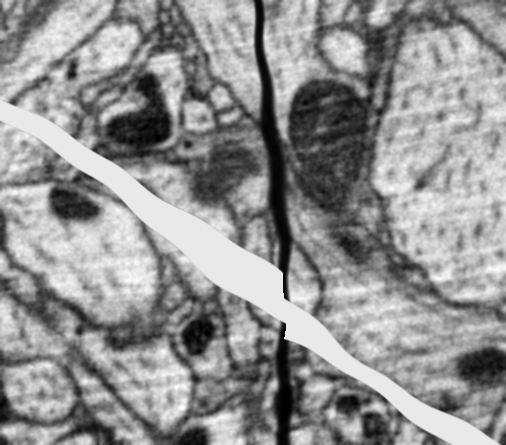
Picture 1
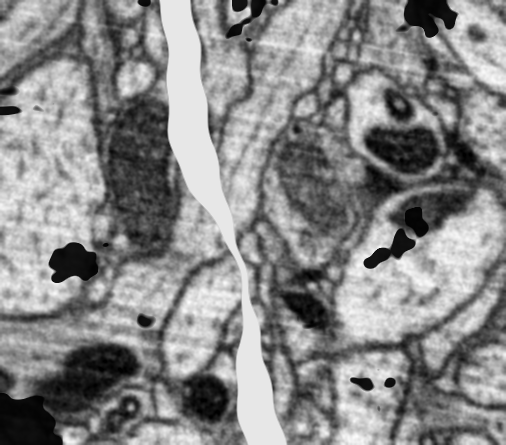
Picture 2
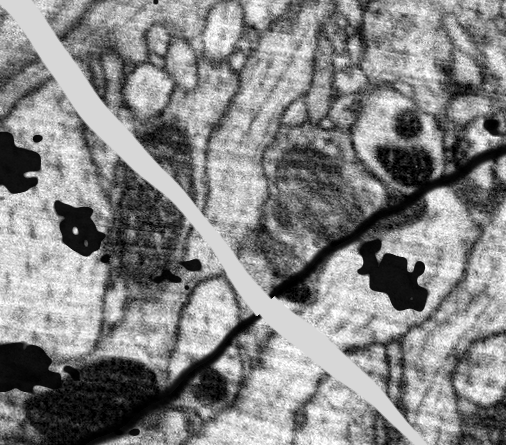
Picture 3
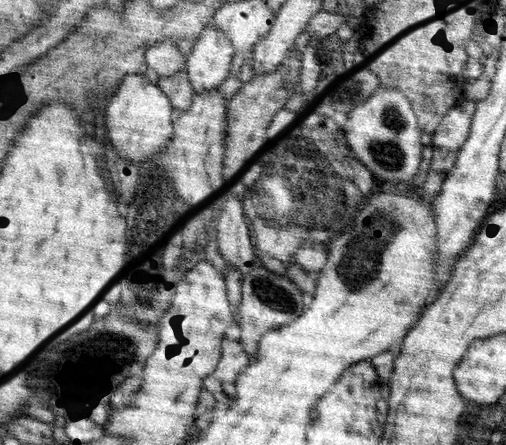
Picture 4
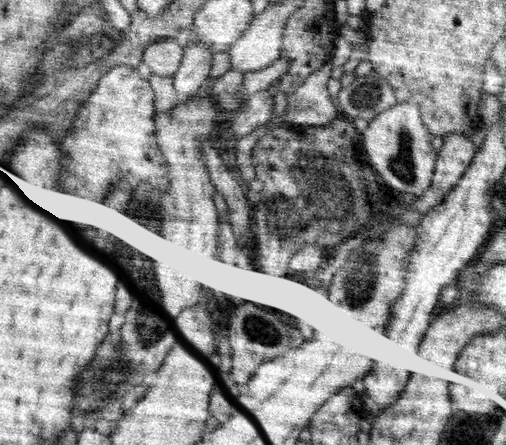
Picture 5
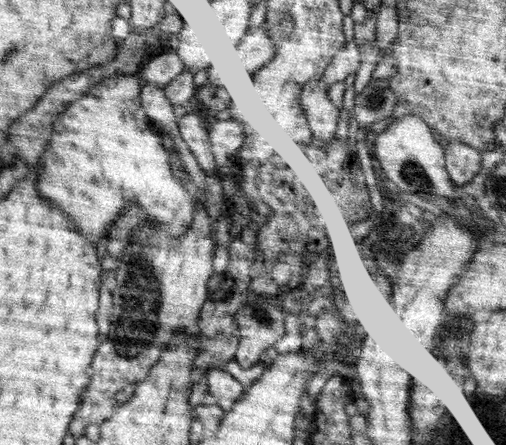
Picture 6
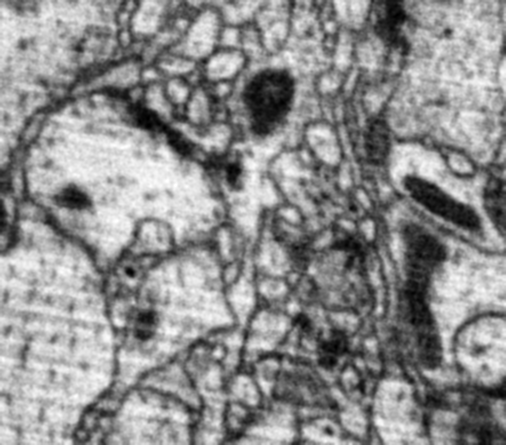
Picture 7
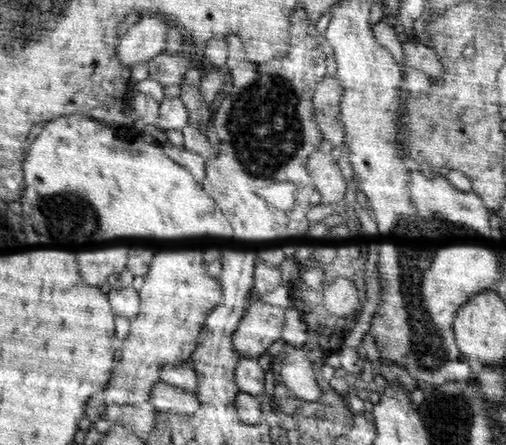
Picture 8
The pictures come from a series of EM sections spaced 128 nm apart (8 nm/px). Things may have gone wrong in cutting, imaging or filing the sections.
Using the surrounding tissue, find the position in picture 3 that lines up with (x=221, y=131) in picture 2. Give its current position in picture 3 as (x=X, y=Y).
(x=214, y=140)

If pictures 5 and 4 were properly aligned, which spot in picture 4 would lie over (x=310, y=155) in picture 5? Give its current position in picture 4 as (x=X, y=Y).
(x=298, y=154)

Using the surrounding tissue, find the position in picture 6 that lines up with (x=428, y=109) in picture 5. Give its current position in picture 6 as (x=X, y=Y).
(x=433, y=109)

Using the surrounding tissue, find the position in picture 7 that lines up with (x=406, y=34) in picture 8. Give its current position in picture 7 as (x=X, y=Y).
(x=406, y=23)

